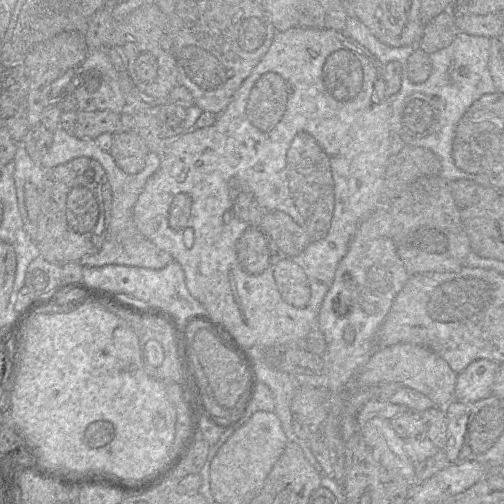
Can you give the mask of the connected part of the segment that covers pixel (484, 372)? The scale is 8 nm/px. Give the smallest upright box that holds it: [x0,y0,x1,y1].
[454,359,498,403]

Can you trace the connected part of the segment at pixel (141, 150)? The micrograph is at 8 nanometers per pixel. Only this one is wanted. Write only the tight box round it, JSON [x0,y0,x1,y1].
[109,131,150,175]

